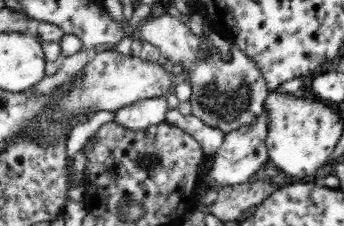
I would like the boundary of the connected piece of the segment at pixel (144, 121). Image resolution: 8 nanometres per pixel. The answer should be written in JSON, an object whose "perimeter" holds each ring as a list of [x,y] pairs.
{"perimeter":[[[145,98],[116,110],[115,122],[132,131],[144,130],[161,123],[164,120],[165,110],[167,110],[165,98]]]}

